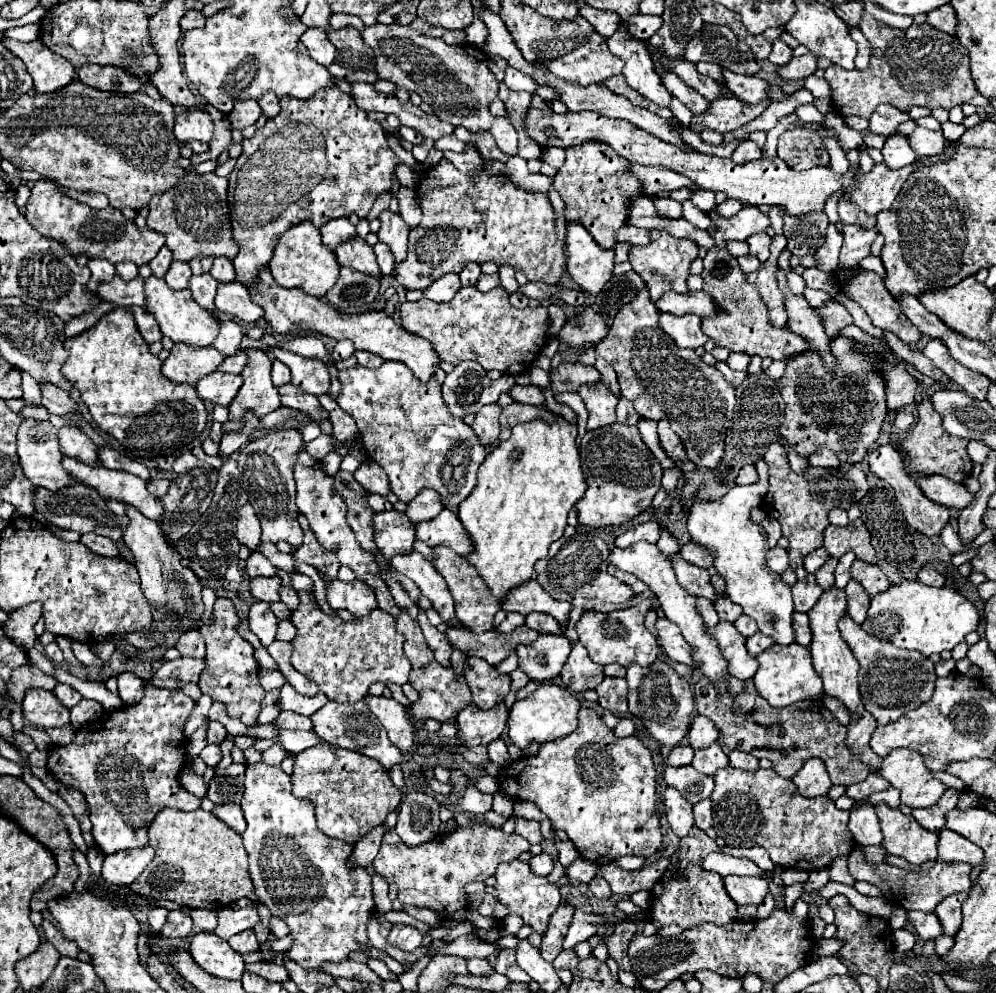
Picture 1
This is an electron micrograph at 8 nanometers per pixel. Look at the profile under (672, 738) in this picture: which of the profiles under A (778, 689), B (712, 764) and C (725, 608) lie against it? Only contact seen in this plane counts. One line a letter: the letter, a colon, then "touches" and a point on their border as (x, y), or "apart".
A: apart
B: apart
C: apart

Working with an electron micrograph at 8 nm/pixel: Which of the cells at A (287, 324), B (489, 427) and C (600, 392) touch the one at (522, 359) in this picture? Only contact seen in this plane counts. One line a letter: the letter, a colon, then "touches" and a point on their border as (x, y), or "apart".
A: touches (419, 336)
B: apart
C: apart

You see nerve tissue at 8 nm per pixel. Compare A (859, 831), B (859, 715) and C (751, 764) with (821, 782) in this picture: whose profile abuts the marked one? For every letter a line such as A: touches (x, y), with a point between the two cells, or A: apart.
A: apart
B: apart
C: apart

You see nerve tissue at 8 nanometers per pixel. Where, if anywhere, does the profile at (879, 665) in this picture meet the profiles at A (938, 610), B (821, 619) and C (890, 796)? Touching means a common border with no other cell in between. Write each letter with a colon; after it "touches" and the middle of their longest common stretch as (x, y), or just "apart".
A: touches (892, 643)
B: touches (851, 654)
C: apart

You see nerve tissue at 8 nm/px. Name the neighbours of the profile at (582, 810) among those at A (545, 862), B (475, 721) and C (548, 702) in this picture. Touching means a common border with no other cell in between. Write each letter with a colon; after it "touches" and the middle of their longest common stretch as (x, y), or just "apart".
A: apart
B: apart
C: touches (564, 735)

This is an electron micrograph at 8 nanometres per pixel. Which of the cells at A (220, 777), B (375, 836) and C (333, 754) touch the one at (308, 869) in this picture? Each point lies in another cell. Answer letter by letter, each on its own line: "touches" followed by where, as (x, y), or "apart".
A: touches (243, 784)
B: touches (350, 856)
C: touches (315, 814)

